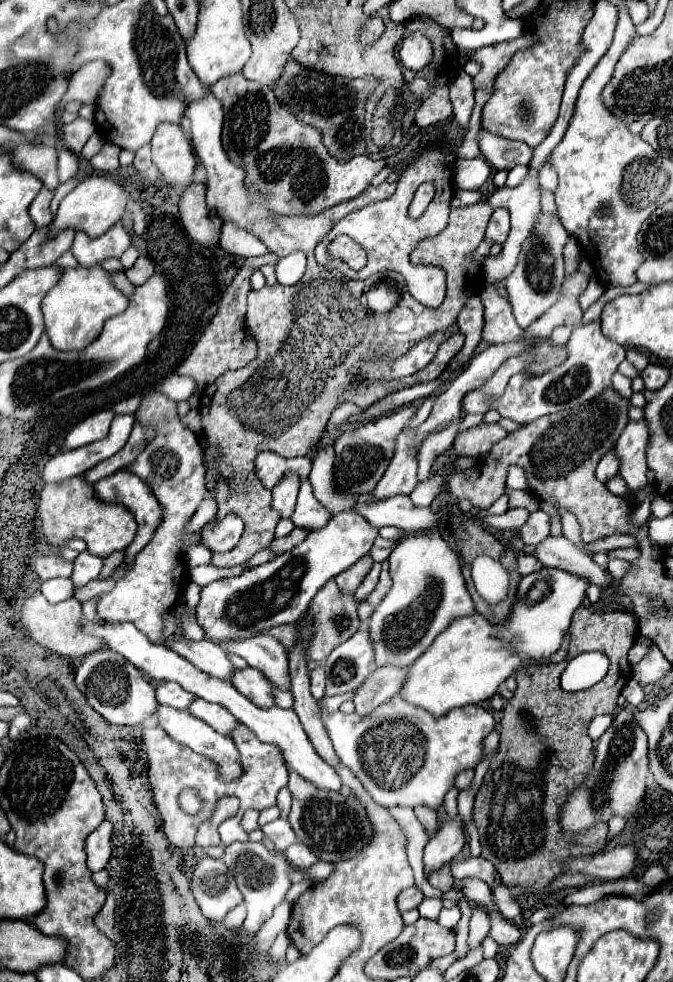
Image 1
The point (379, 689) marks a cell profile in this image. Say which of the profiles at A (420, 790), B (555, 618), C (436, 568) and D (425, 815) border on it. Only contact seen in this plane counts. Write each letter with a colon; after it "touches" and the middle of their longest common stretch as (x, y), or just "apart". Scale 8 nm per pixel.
A: touches (375, 707)
B: touches (404, 680)
C: touches (391, 666)
D: apart

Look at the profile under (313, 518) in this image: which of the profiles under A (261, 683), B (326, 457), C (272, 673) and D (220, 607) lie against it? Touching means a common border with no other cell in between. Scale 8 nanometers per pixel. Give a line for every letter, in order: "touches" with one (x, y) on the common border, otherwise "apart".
A: apart
B: touches (316, 497)
C: apart
D: touches (323, 525)

